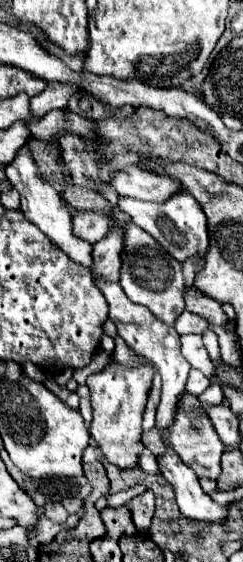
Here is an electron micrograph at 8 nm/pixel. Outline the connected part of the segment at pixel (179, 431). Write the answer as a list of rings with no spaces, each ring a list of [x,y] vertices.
[[[185,394],[179,408],[177,408],[177,416],[175,416],[175,424],[163,432],[159,428],[153,428],[149,432],[143,434],[143,444],[153,452],[153,454],[161,454],[165,446],[173,446],[173,450],[181,456],[181,460],[195,470],[197,476],[207,476],[217,480],[219,472],[221,472],[221,454],[223,454],[223,442],[219,440],[219,436],[215,436],[215,430],[211,428],[211,422],[207,420],[207,414],[203,412],[203,406],[199,402],[197,396]]]

